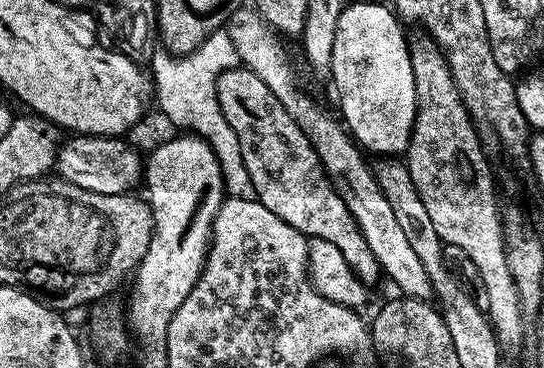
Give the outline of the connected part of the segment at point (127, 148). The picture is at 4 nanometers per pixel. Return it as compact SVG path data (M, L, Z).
M79 134L70 136L61 143L56 159L56 174L63 182L76 184L76 188L84 188L88 192L101 194L124 194L133 191L137 182L144 178L144 158L137 146L131 144L122 136L103 136L101 134Z

